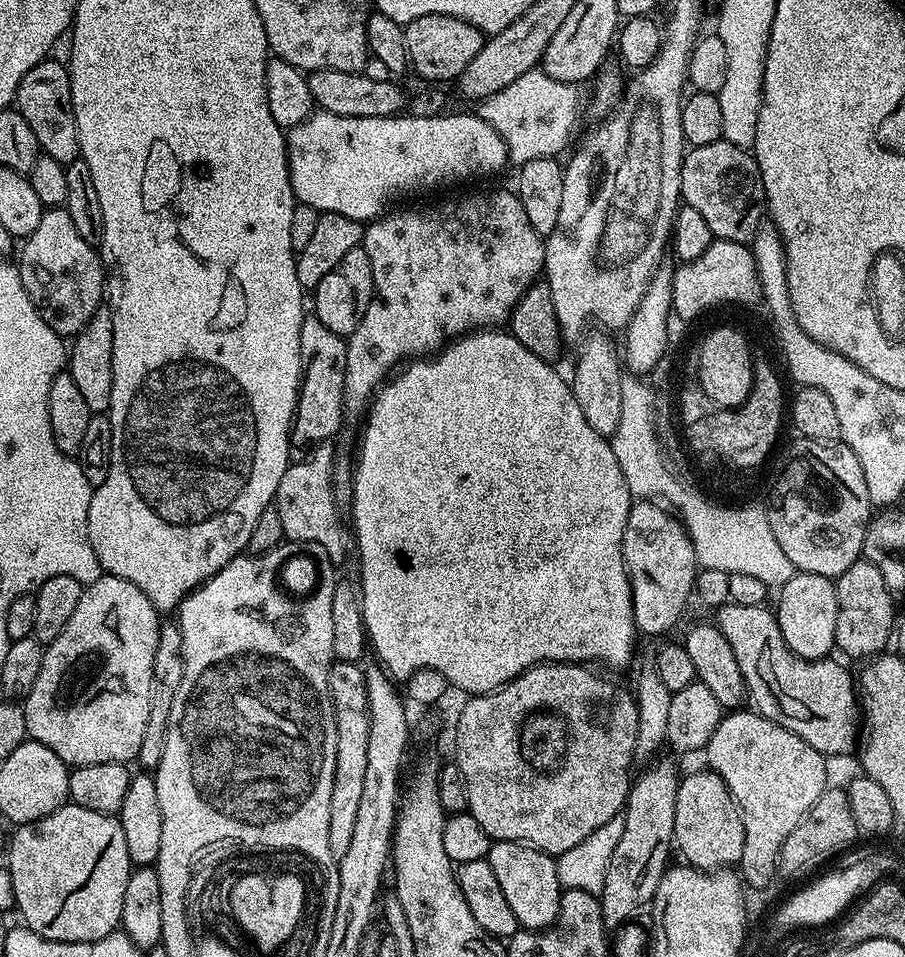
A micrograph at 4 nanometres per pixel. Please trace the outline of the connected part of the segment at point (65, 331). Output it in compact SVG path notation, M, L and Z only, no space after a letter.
M67 207L45 210L42 222L38 222L34 234L30 234L23 244L18 267L26 294L40 311L40 317L60 337L75 337L86 322L90 322L106 296L106 273L99 251L78 234Z

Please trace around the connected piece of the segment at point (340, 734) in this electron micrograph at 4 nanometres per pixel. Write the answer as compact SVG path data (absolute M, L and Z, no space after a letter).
M336 660L328 672L328 693L334 706L334 722L336 723L336 773L334 774L334 790L330 790L330 854L333 861L339 862L342 854L350 847L354 835L358 809L362 799L363 784L366 779L367 746L370 743L370 706L366 698L366 678L364 668L360 664L351 664Z

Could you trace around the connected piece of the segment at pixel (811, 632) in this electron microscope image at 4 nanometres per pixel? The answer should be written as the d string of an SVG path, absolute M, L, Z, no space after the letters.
M797 571L780 588L780 601L774 604L778 630L786 646L803 660L822 660L836 648L838 598L836 585L822 574Z

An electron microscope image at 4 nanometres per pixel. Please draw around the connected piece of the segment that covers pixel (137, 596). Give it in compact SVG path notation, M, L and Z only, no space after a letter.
M101 574L95 582L87 585L82 598L78 598L74 615L70 622L66 622L66 630L45 647L42 670L38 670L34 690L23 697L29 737L54 750L54 754L69 766L135 761L140 754L142 734L146 734L146 722L152 709L152 671L161 623L161 613L156 611L150 598L134 586L134 582Z

